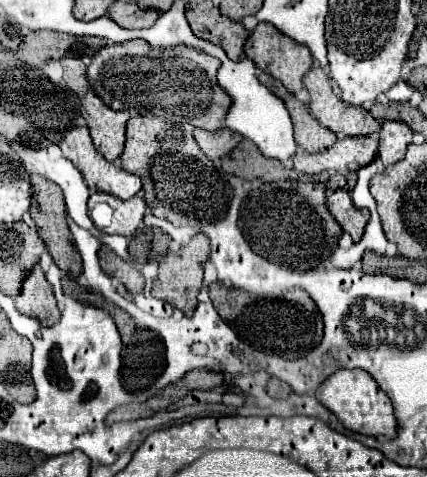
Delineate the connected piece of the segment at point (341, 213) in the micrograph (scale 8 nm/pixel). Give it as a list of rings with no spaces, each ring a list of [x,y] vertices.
[[[338,189],[332,195],[328,195],[326,205],[328,205],[330,215],[340,223],[340,227],[346,233],[350,233],[352,241],[354,243],[360,241],[360,237],[364,233],[364,227],[366,227],[366,223],[370,219],[370,213],[366,209],[356,209],[352,205],[350,195],[344,189]]]

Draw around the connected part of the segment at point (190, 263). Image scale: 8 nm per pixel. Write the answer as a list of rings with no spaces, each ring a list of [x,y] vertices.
[[[200,233],[188,245],[180,247],[178,253],[168,253],[160,261],[160,273],[158,273],[158,279],[154,281],[152,295],[156,299],[170,303],[172,307],[180,309],[184,315],[190,317],[196,311],[196,305],[198,305],[196,297],[200,293],[200,287],[202,287],[202,271],[204,271],[206,261],[208,261],[208,237]]]

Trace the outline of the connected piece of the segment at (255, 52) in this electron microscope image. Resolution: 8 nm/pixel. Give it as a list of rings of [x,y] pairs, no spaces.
[[[258,23],[258,27],[250,33],[250,37],[248,37],[246,45],[244,45],[244,53],[246,53],[248,59],[254,61],[254,65],[258,69],[262,69],[264,73],[276,77],[290,93],[296,93],[296,91],[300,91],[304,87],[302,77],[312,67],[310,51],[304,45],[298,45],[290,37],[282,35],[272,23]]]

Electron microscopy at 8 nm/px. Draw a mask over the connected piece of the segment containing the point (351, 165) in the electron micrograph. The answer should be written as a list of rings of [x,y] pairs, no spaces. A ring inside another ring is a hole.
[[[346,137],[342,141],[336,141],[324,153],[296,151],[292,161],[294,161],[294,171],[308,175],[322,171],[358,171],[376,157],[376,151],[378,151],[378,139]]]

